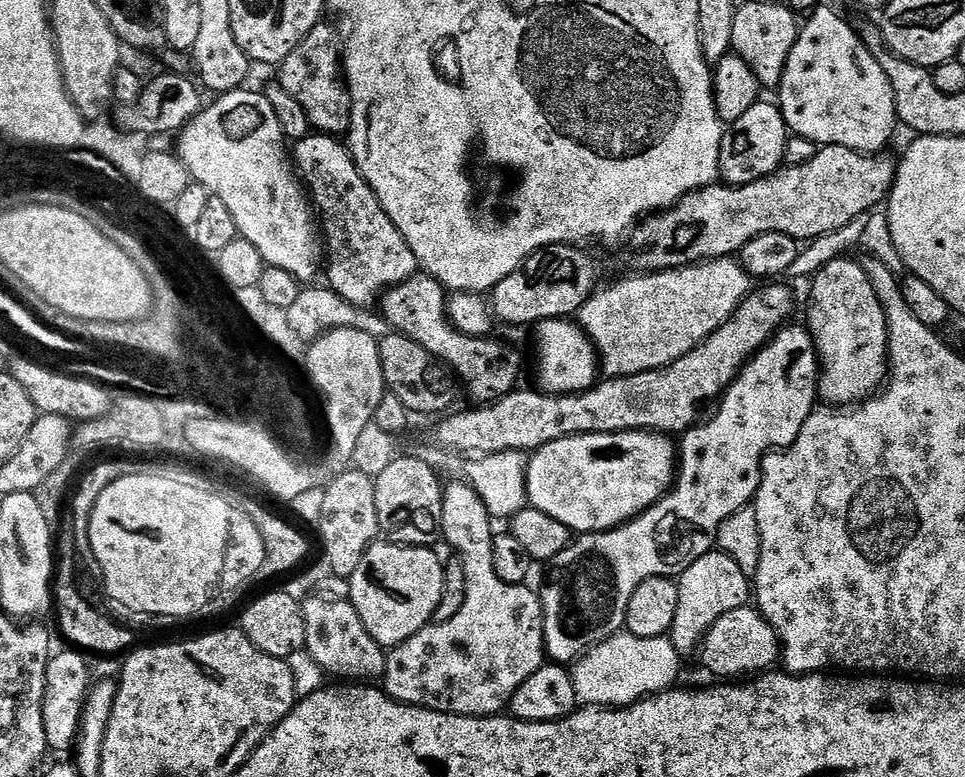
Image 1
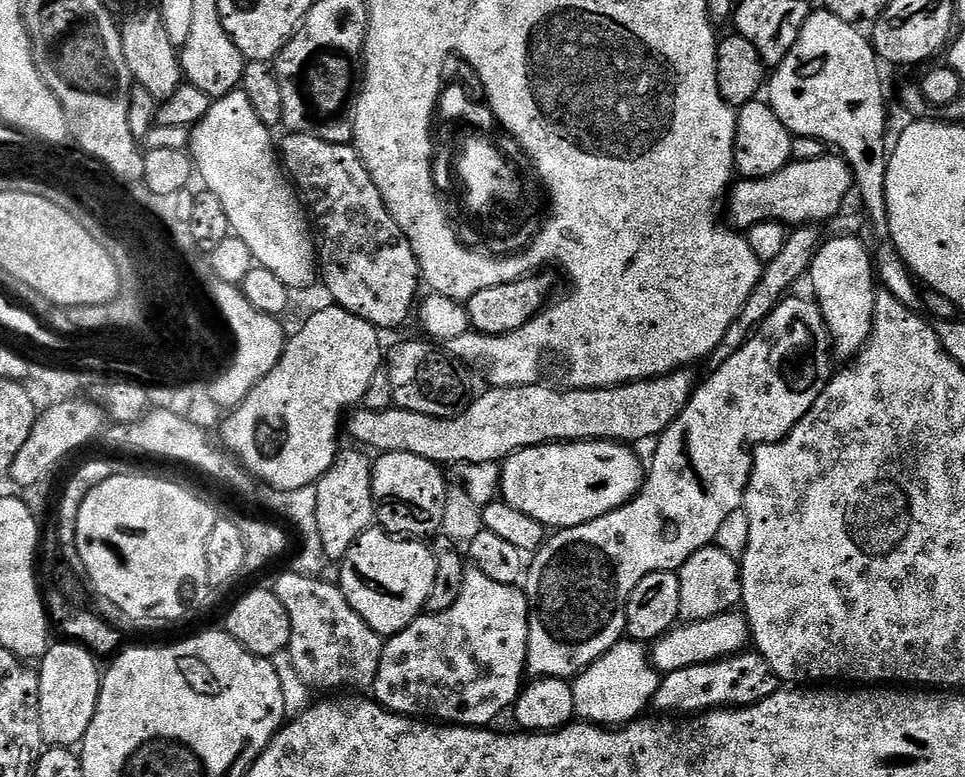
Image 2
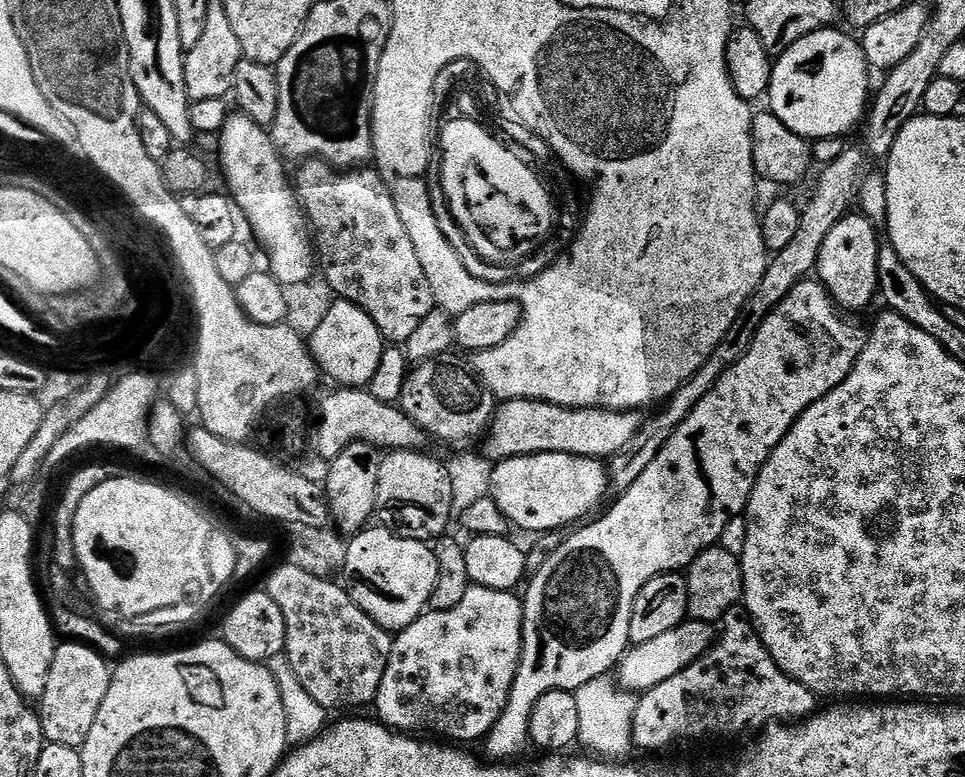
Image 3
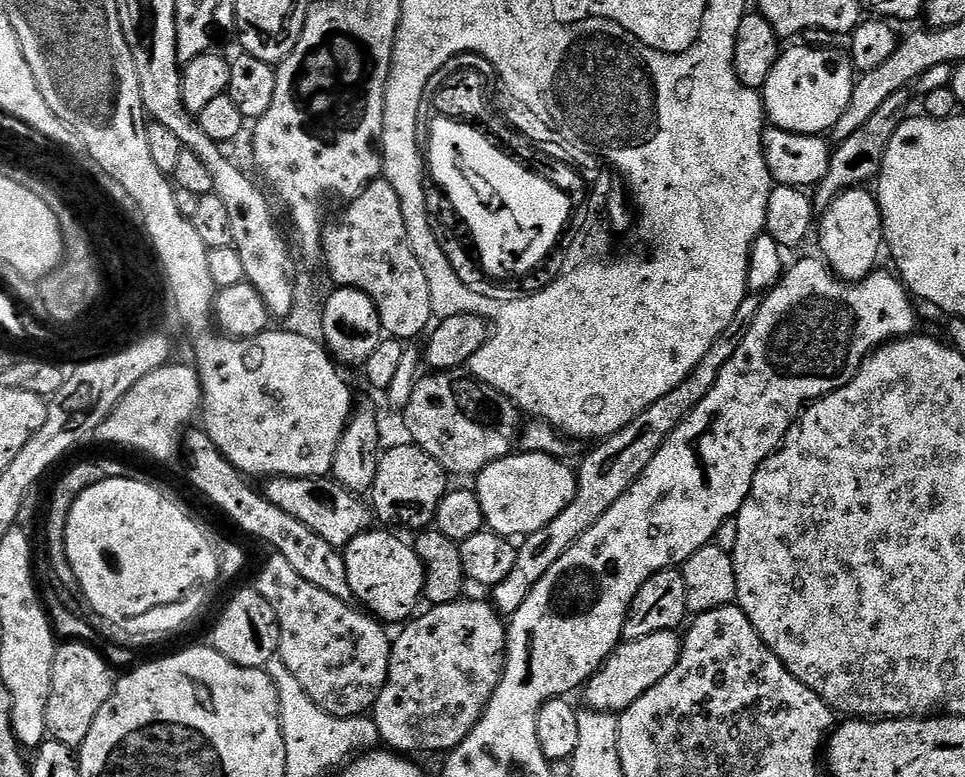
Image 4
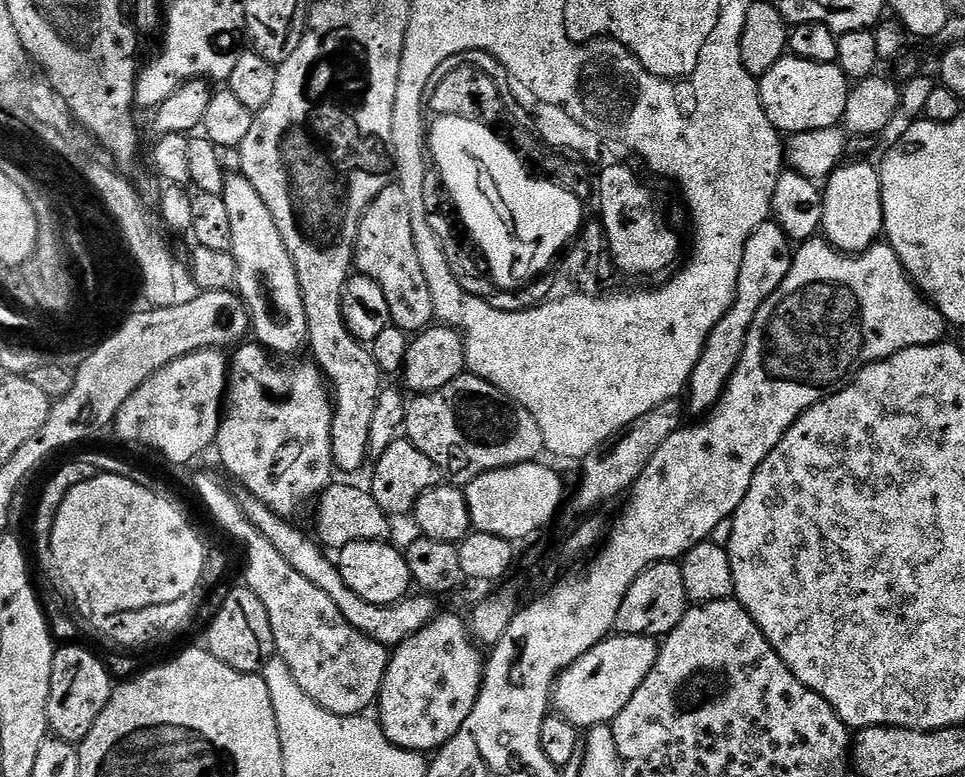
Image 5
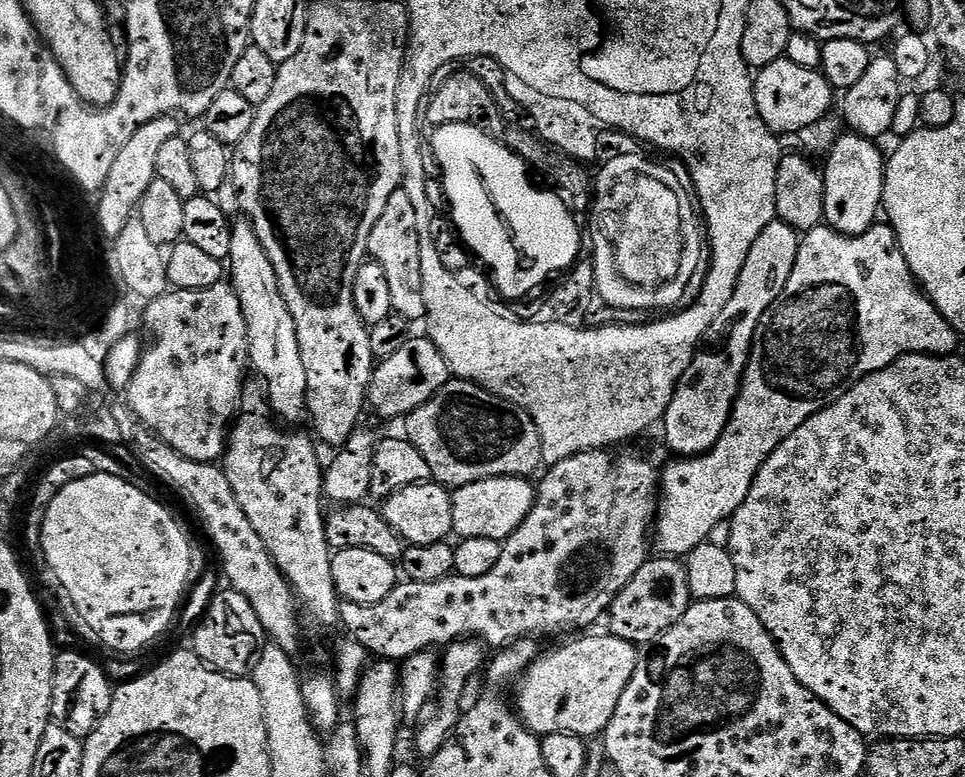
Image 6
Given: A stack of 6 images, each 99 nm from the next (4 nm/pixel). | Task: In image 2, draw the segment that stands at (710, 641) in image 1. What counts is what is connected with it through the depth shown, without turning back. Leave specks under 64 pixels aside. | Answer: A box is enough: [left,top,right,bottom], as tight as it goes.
[650,610,752,674]

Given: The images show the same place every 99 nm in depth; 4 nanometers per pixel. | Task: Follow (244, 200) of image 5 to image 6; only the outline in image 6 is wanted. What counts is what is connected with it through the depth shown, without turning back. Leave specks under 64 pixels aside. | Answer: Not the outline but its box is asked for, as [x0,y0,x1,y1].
[226,218,308,425]

